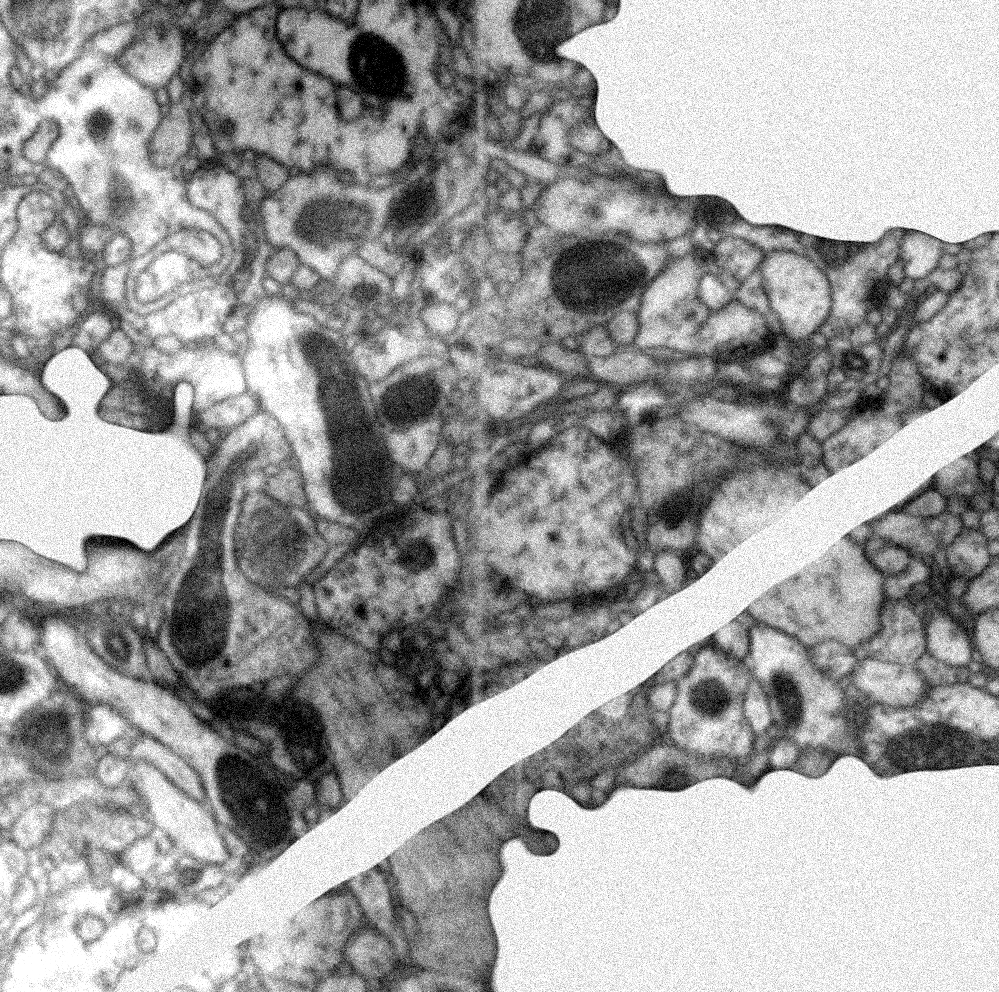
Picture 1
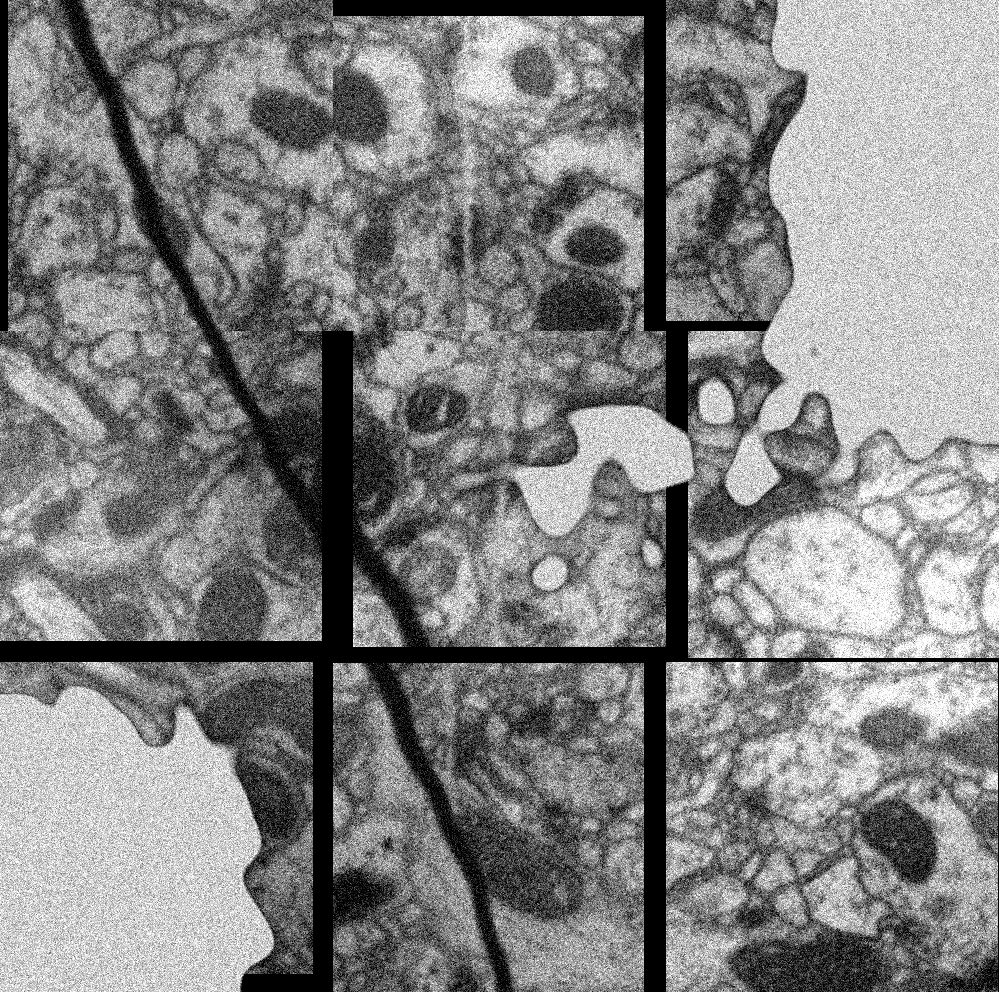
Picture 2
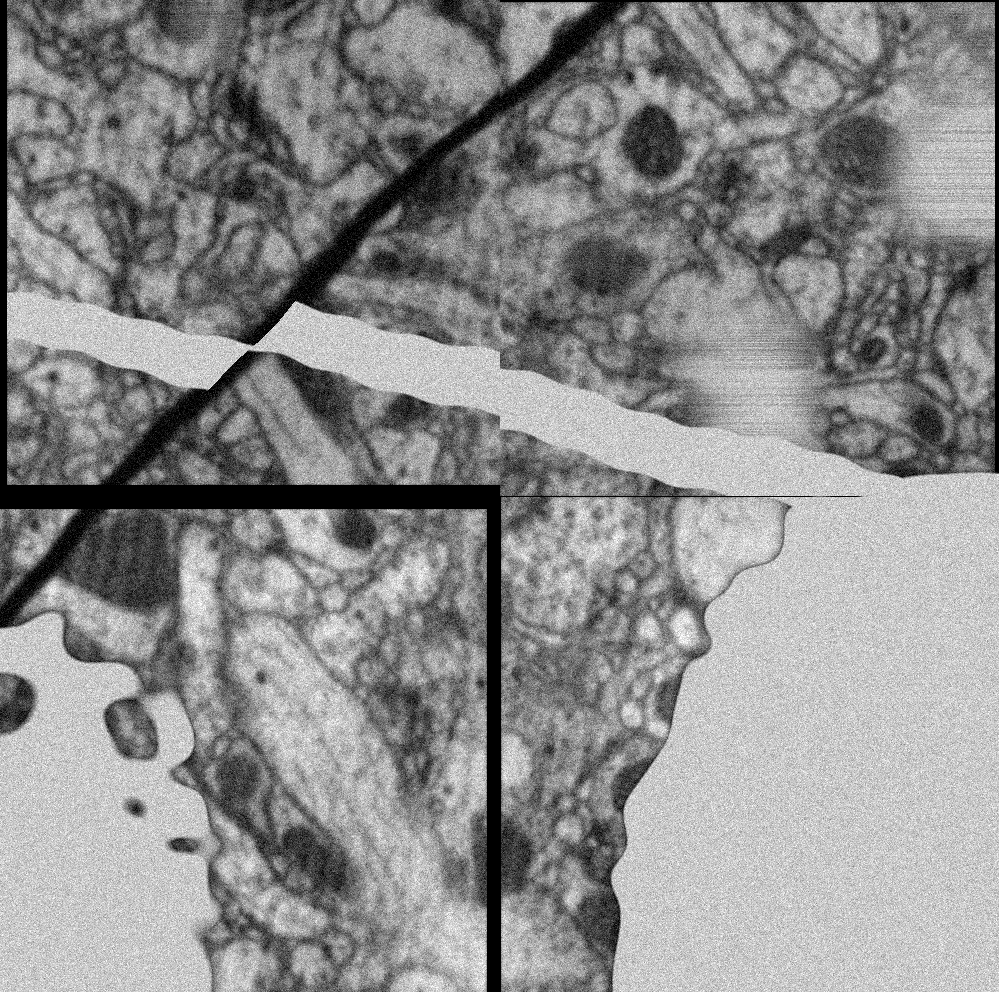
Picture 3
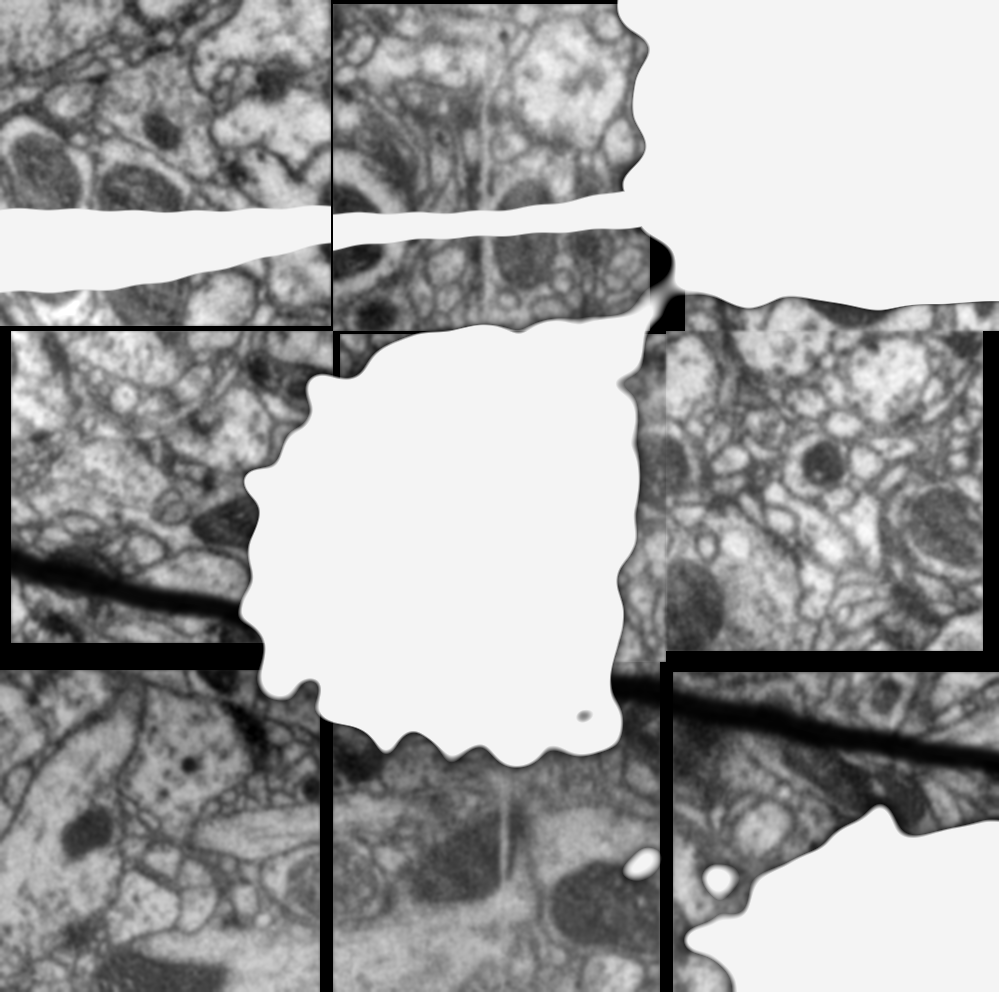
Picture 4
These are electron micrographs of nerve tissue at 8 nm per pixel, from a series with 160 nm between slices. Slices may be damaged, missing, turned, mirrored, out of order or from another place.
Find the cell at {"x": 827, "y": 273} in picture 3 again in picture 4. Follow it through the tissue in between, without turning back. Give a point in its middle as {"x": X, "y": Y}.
{"x": 212, "y": 315}

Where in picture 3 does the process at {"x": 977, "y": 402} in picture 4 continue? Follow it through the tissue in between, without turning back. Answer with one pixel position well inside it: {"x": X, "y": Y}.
{"x": 21, "y": 346}

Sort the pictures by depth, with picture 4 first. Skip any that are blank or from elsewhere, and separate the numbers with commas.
4, 2, 1, 3

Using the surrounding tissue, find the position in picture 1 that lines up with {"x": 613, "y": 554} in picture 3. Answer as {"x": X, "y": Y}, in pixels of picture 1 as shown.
{"x": 607, "y": 514}

